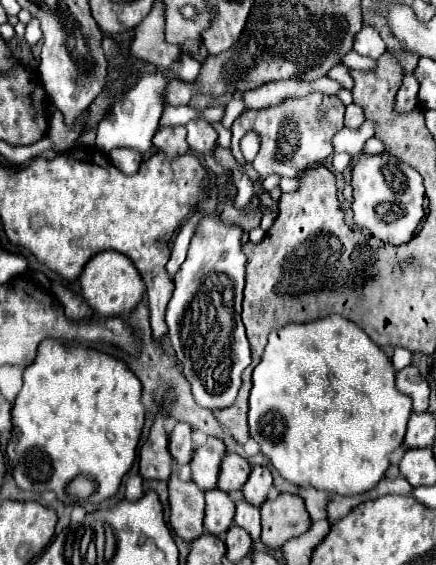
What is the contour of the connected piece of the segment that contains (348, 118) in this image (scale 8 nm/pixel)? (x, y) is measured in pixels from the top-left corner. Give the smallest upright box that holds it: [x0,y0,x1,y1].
[345,103,365,129]

